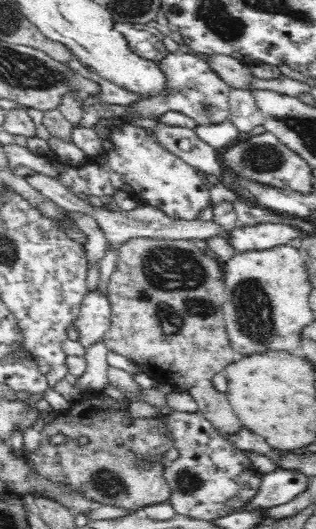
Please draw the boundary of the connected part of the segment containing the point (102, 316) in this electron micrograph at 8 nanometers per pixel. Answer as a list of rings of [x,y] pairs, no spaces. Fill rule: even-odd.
[[[100,289],[87,291],[81,301],[80,317],[76,319],[78,342],[82,347],[101,341],[106,330],[111,327],[112,310],[109,298]]]

